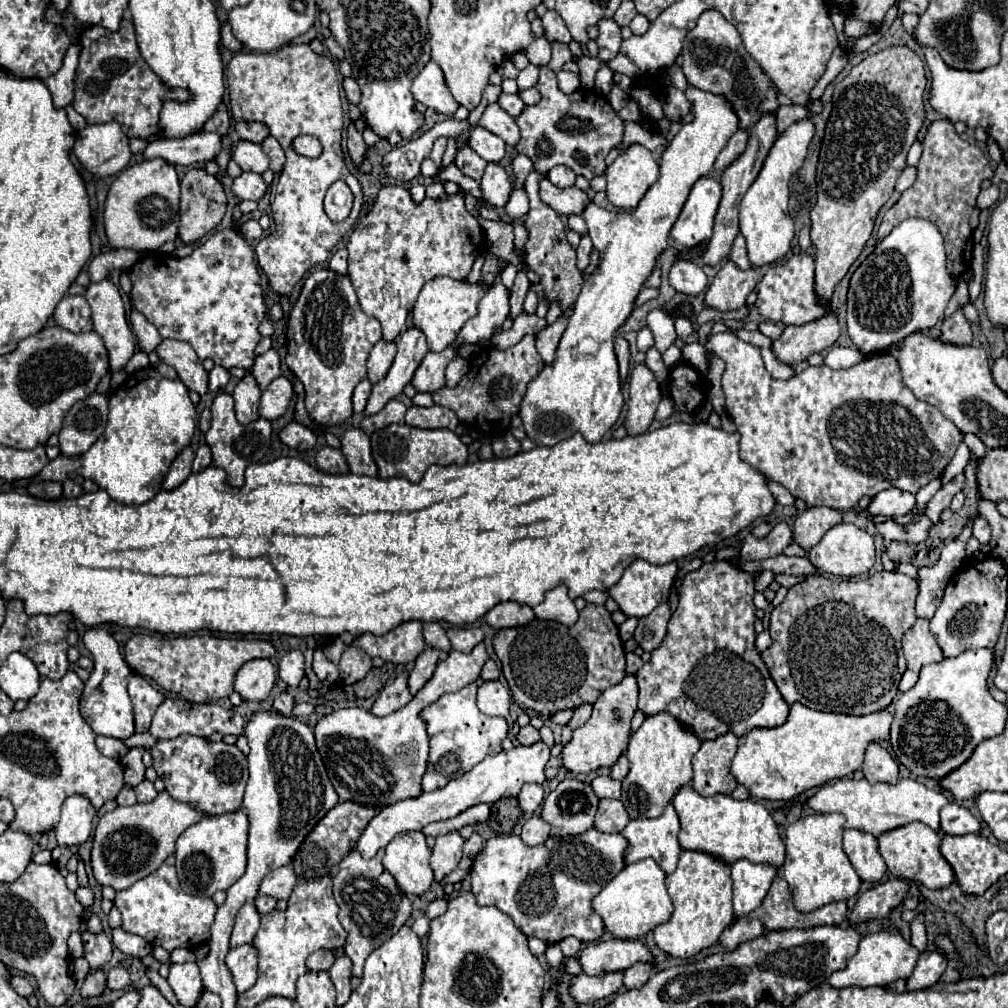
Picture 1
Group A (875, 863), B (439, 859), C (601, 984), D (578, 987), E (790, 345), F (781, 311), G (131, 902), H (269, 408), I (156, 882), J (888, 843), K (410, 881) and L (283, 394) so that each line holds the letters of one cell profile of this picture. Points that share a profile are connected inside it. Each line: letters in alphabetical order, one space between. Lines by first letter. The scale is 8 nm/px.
A
B
C D
E
F
G I
H L
J
K

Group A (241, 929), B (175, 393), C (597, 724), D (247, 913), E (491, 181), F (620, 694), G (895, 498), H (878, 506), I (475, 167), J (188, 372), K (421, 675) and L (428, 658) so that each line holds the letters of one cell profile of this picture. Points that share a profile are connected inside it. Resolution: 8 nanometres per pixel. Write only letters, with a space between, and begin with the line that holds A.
A D
B
C F
E
G H
I
J
K L

